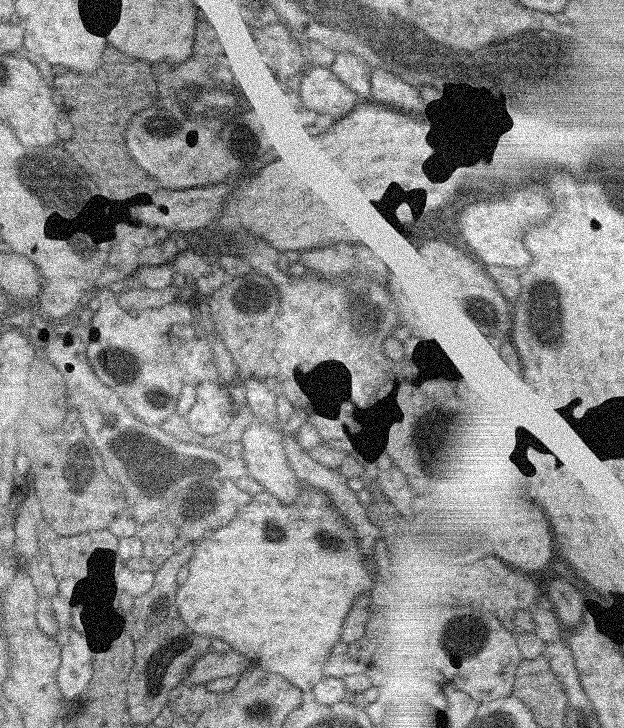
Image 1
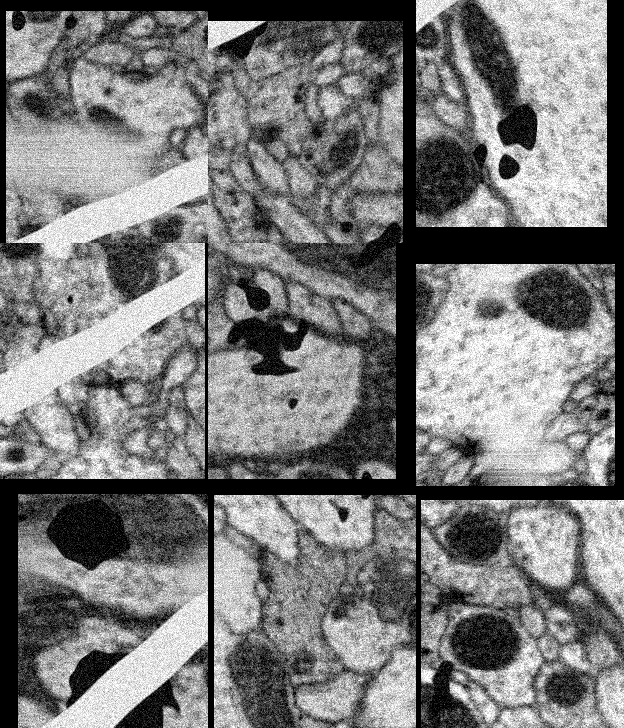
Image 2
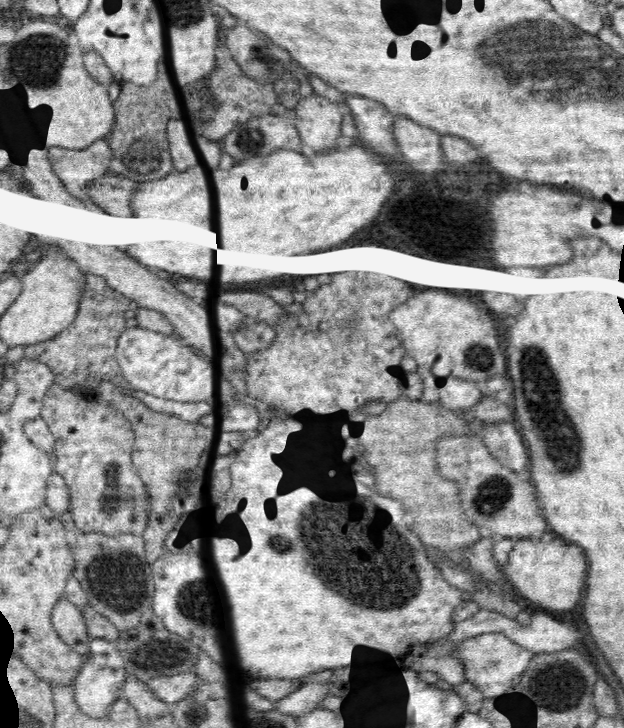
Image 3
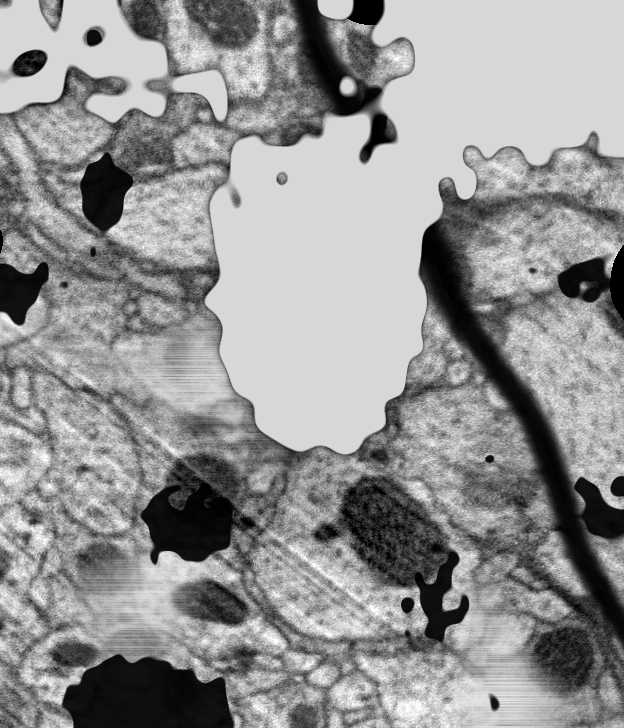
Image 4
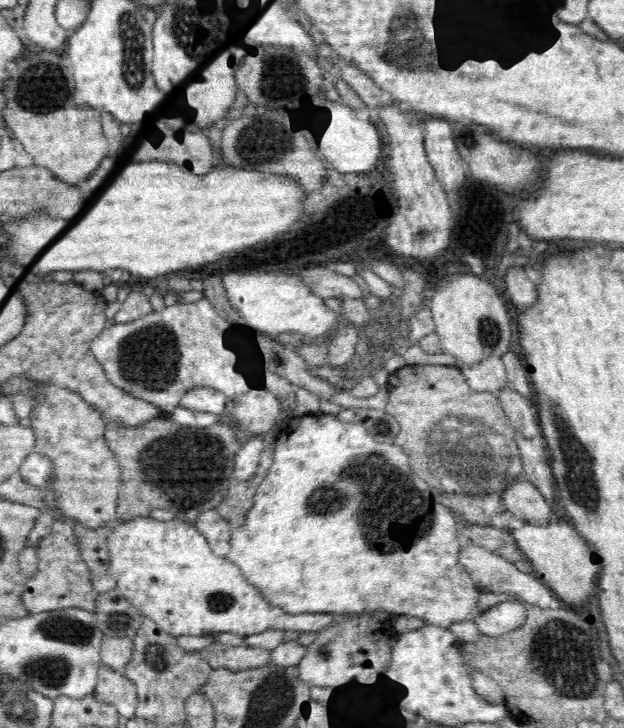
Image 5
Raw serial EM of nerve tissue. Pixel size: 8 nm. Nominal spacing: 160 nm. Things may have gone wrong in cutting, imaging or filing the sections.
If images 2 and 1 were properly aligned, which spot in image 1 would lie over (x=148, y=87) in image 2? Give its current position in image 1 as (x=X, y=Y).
(x=174, y=346)

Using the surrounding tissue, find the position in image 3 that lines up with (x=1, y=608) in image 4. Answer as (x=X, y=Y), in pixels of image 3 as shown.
(x=19, y=625)

